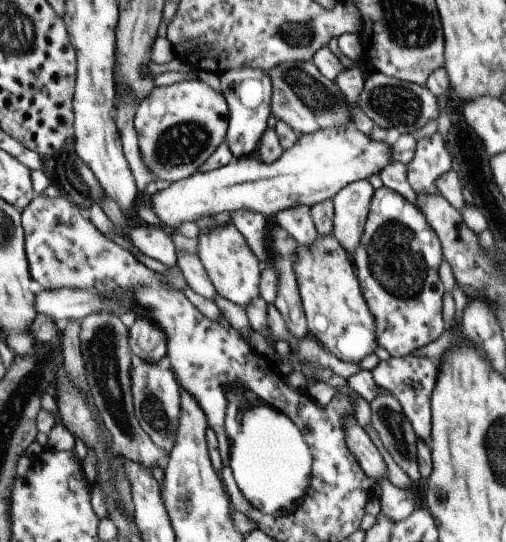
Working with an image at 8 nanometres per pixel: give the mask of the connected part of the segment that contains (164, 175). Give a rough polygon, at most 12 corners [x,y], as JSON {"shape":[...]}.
{"shape":[[199,78],[155,87],[132,123],[158,183],[224,140],[228,106]]}

